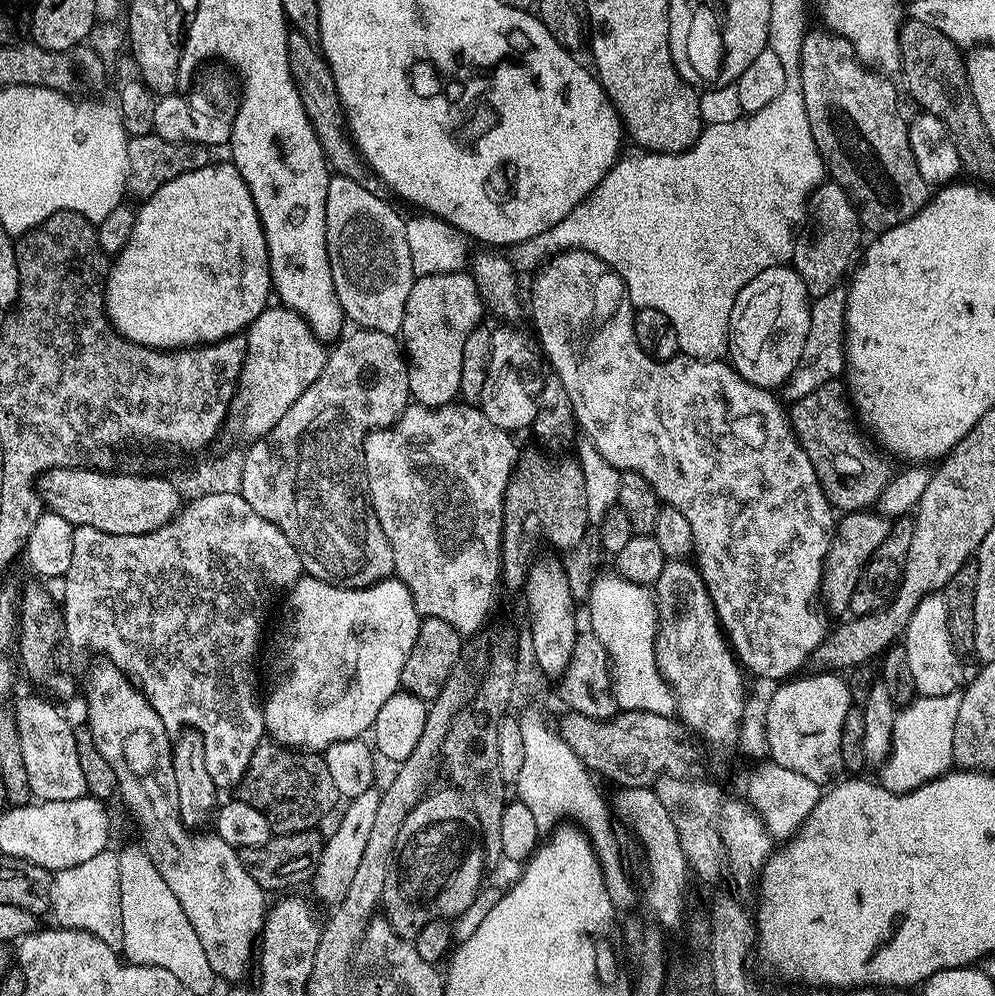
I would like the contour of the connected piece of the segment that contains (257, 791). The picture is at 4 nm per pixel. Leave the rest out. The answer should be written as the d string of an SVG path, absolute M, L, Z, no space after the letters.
M271 738L261 740L254 754L250 754L250 764L238 785L238 796L254 806L254 810L262 810L276 834L315 829L316 823L338 803L334 778L326 770L323 755L287 748Z

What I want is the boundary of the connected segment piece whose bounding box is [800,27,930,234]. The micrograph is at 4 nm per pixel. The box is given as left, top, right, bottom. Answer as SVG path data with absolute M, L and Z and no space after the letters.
M820 28L805 31L800 47L800 85L806 102L806 118L810 118L810 134L814 134L814 142L822 154L831 183L842 186L855 206L861 229L865 233L879 234L918 214L930 199L930 186L922 174L918 174L910 150L908 126L905 117L900 117L896 88L888 81L891 79L865 64L845 36Z

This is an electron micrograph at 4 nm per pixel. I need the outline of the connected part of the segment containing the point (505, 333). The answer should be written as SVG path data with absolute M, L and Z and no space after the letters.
M516 326L492 328L490 366L486 374L486 386L482 386L478 407L486 414L486 418L490 418L490 422L494 422L494 426L498 426L503 432L519 434L523 428L531 429L538 414L538 398L544 385L545 373L540 372L541 357L533 341L529 340L516 329Z

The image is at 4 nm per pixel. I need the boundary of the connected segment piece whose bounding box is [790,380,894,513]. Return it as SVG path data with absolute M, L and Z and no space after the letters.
M831 380L826 382L826 386L818 386L818 390L791 405L790 419L796 441L802 450L806 450L833 509L841 513L871 509L879 501L882 490L886 490L892 481L893 461L877 451L862 431L854 415L847 387L840 380Z

